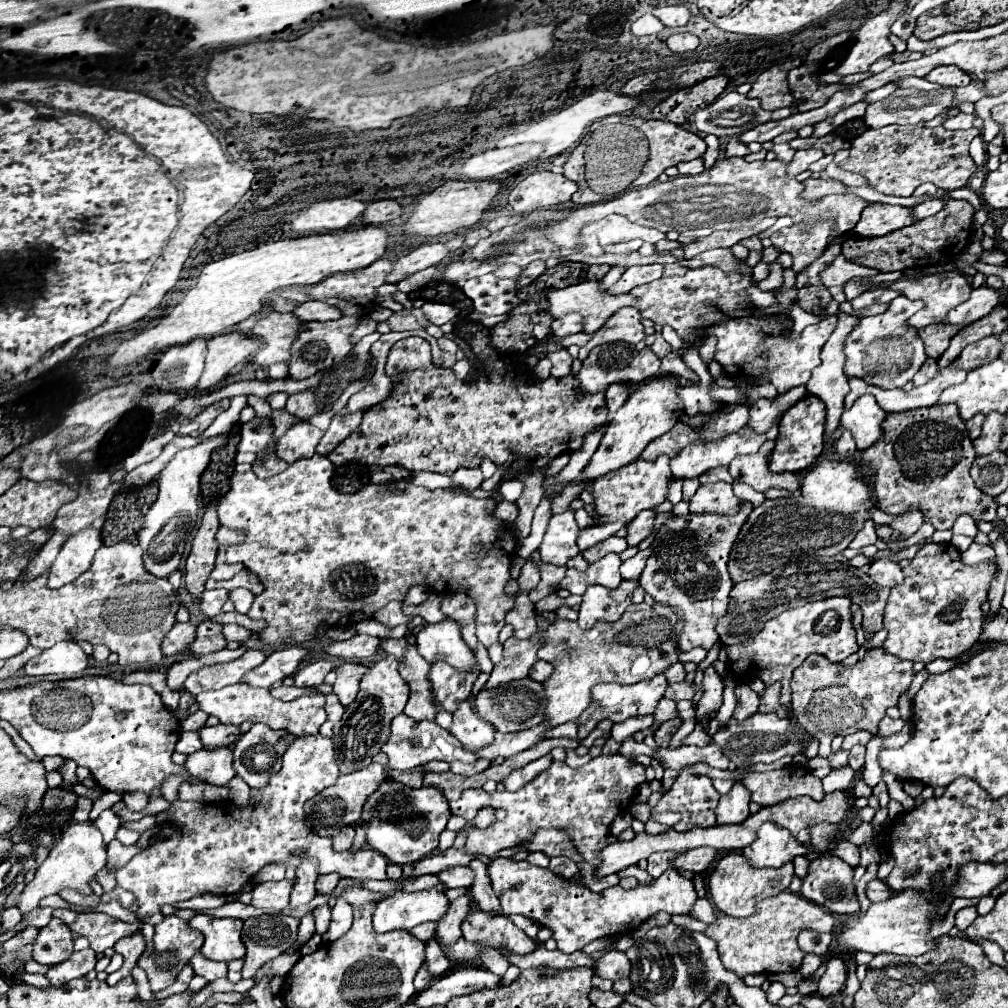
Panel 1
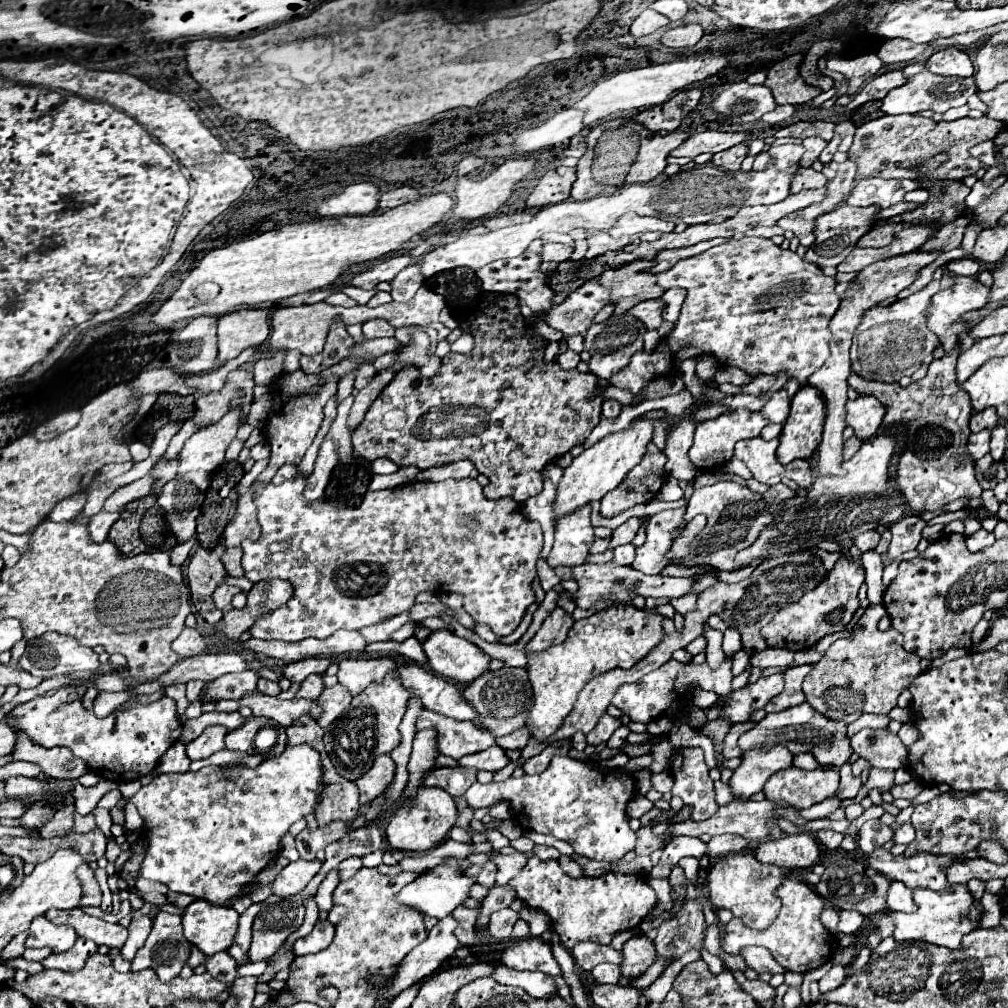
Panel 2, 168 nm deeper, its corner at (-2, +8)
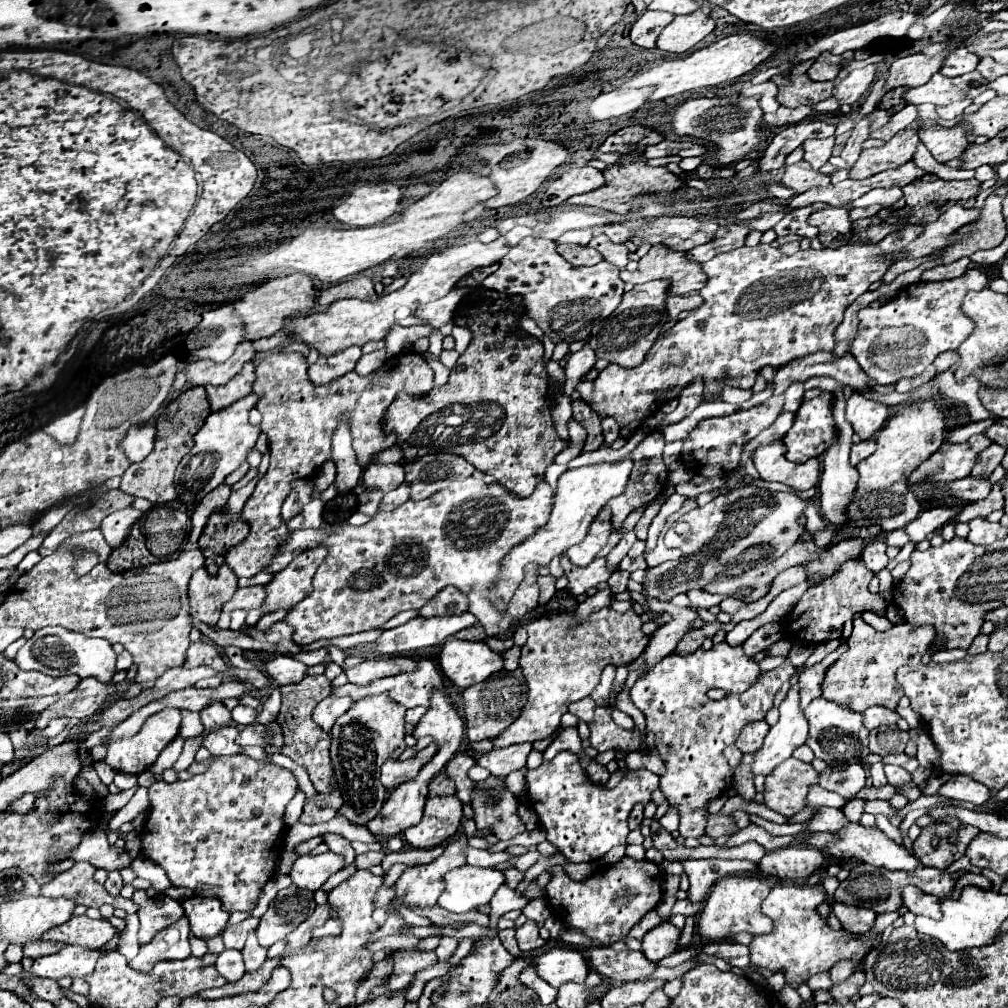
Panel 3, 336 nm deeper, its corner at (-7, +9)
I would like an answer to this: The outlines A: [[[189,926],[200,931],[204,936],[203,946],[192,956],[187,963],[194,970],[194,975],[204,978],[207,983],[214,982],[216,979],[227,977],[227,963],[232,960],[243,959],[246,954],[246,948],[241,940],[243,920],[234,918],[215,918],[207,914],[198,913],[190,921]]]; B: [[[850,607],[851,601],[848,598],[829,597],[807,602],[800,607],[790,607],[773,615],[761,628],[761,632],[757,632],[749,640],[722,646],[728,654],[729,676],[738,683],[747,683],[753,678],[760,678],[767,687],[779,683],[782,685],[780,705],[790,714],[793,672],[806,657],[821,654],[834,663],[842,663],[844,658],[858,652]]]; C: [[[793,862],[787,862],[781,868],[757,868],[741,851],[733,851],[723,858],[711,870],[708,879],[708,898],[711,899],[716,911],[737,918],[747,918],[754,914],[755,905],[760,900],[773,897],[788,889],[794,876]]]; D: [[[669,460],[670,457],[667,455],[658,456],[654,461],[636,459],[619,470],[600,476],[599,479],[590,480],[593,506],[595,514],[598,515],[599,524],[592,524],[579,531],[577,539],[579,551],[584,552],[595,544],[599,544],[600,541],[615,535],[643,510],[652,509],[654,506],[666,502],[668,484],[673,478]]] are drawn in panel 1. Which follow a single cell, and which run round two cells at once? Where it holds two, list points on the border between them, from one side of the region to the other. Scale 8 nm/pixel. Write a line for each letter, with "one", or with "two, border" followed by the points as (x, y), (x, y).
A: two, border (199, 951), (209, 959), (216, 959), (226, 963)
B: one
C: one
D: one

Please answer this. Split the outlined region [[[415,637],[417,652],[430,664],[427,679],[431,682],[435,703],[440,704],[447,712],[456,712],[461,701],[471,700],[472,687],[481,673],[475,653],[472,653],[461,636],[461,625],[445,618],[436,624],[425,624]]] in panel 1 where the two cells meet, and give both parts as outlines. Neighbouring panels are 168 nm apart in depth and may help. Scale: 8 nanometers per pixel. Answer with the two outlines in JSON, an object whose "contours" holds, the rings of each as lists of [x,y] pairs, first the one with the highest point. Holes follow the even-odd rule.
{"contours":[[[[449,618],[436,624],[425,624],[415,637],[417,652],[430,665],[443,661],[453,668],[467,671],[476,661],[475,653],[461,636],[461,625]]],[[[477,660],[472,669],[467,671],[453,668],[443,661],[436,661],[430,665],[427,675],[435,703],[440,704],[447,712],[456,712],[461,701],[471,700],[471,690],[480,673],[480,663]]]]}

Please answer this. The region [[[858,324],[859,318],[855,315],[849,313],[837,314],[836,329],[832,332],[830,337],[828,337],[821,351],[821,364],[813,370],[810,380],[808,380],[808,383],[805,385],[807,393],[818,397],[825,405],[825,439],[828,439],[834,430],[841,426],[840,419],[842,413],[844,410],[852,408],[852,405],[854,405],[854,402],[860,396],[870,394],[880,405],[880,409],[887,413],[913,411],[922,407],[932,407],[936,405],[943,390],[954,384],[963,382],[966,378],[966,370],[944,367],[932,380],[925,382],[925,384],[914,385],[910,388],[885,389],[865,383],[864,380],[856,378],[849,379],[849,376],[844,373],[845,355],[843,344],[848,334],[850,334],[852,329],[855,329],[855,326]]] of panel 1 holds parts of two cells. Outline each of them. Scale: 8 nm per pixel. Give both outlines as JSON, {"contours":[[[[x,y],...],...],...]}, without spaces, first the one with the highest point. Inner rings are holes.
{"contours":[[[[849,313],[837,314],[836,329],[832,332],[826,344],[821,351],[821,364],[811,373],[810,380],[805,387],[809,395],[818,397],[825,405],[826,422],[825,422],[825,439],[836,430],[840,424],[842,413],[844,412],[844,400],[849,391],[849,376],[844,373],[845,355],[843,344],[848,334],[859,324],[859,318]]],[[[944,367],[937,376],[925,384],[894,389],[876,387],[876,385],[865,383],[864,380],[852,378],[849,379],[849,391],[844,400],[844,408],[849,410],[856,399],[865,394],[870,394],[880,405],[880,409],[887,413],[932,407],[938,403],[943,390],[963,382],[966,375],[966,370]]]]}

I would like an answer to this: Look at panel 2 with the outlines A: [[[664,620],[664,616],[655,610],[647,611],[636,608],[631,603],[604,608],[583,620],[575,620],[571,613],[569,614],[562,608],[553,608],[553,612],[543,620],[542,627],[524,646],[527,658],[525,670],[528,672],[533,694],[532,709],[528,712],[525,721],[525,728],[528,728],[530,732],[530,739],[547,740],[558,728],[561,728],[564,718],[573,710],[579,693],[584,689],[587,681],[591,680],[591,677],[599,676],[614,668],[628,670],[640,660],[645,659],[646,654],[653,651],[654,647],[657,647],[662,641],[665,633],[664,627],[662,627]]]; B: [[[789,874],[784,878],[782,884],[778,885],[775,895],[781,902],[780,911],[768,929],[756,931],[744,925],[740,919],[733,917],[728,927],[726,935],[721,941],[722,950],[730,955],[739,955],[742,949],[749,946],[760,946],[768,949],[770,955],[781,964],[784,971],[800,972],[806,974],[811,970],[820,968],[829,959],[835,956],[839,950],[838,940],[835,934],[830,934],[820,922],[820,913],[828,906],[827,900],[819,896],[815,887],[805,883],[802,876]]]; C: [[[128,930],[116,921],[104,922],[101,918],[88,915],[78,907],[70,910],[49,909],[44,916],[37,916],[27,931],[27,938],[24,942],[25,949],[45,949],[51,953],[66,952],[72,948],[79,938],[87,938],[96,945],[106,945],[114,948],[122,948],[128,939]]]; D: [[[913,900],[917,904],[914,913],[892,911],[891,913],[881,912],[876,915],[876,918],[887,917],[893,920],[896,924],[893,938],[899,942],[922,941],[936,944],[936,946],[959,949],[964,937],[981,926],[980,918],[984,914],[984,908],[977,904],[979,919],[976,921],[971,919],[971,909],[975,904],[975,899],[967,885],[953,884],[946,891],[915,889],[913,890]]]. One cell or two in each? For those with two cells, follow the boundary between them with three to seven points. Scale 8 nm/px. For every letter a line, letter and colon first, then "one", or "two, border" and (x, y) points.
A: two, border (575, 620), (561, 642), (552, 644), (539, 651), (528, 650), (526, 652)
B: one
C: two, border (43, 916), (55, 924), (70, 927), (77, 936)
D: one

